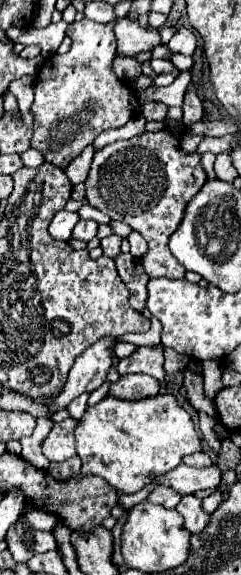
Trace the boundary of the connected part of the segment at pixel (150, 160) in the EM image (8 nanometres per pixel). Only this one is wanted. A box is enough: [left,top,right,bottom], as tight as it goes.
[86,130,206,278]

